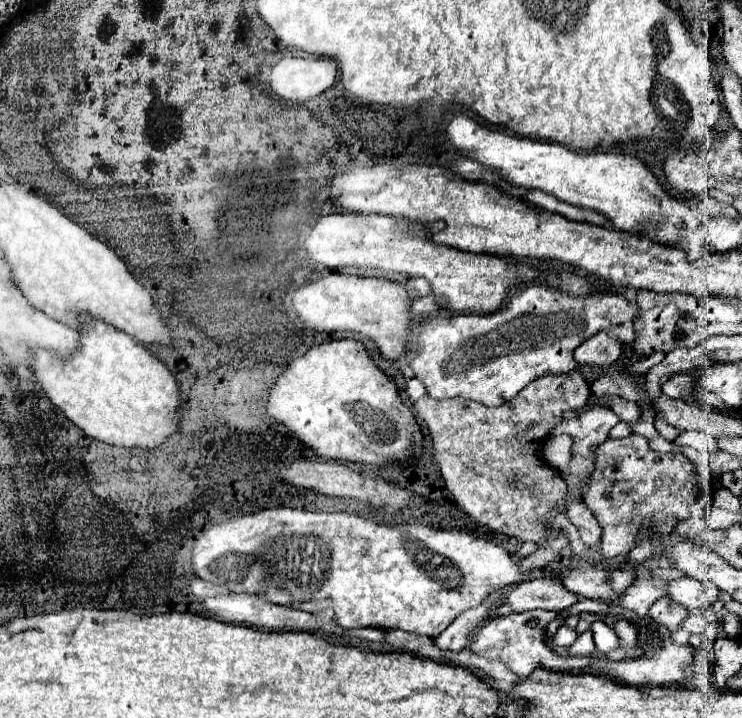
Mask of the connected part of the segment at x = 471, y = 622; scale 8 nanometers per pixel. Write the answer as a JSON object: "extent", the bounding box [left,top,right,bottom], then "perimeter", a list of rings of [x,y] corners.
{"extent":[434,594,496,652],"perimeter":[[[490,594],[480,606],[466,610],[464,614],[460,614],[436,640],[434,644],[440,650],[448,650],[448,652],[460,652],[468,646],[468,638],[472,634],[472,630],[476,630],[476,626],[480,626],[480,622],[488,620],[490,614],[484,614],[484,606],[488,606],[488,602],[496,602],[496,594]]]}

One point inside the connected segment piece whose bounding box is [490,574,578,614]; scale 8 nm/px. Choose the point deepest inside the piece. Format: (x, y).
(546, 592)

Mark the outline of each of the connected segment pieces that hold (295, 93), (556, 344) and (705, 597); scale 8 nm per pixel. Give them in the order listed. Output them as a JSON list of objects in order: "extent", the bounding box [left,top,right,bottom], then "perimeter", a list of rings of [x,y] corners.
[{"extent":[268,56,336,100],"perimeter":[[[286,56],[268,72],[270,90],[284,100],[308,100],[322,94],[336,80],[336,62]]]},{"extent":[410,284,638,406],"perimeter":[[[544,284],[526,286],[516,290],[498,312],[490,314],[454,314],[454,316],[434,316],[424,318],[414,326],[416,348],[410,368],[416,378],[426,386],[428,394],[436,400],[462,396],[476,400],[484,406],[502,406],[514,398],[528,382],[534,382],[546,374],[566,374],[576,368],[572,352],[584,338],[596,334],[596,330],[608,330],[610,334],[620,334],[624,328],[624,344],[632,344],[636,338],[634,322],[638,318],[638,306],[624,300],[622,294],[588,294],[588,296],[570,296],[560,290],[554,290]]]},{"extent":[668,578,716,608],"perimeter":[[[680,578],[678,584],[676,580],[668,584],[668,596],[686,608],[692,608],[712,602],[716,598],[716,590],[712,582],[696,582],[692,578]]]}]

